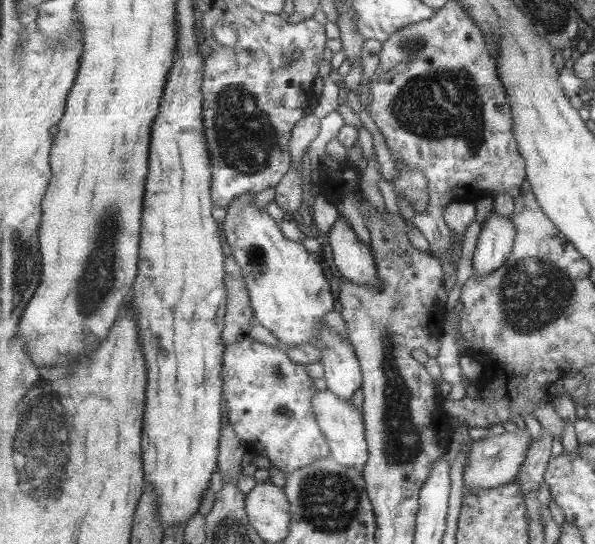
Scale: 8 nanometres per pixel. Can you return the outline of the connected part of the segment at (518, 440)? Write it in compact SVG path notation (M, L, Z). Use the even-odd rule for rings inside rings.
M517 429L515 432L505 432L500 437L481 438L471 443L466 459L464 473L464 489L495 489L516 481L526 457L528 456L531 433L529 430Z

